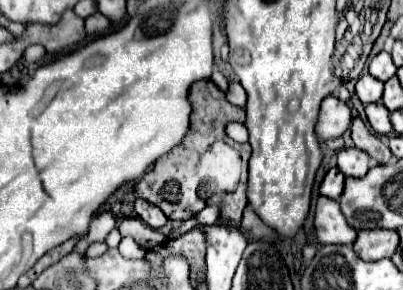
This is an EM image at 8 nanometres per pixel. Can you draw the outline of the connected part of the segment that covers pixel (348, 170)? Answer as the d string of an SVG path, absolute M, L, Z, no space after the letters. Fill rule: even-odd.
M344 148L336 156L338 156L338 168L348 178L362 178L372 166L372 160L368 158L368 154L364 154L358 148Z

